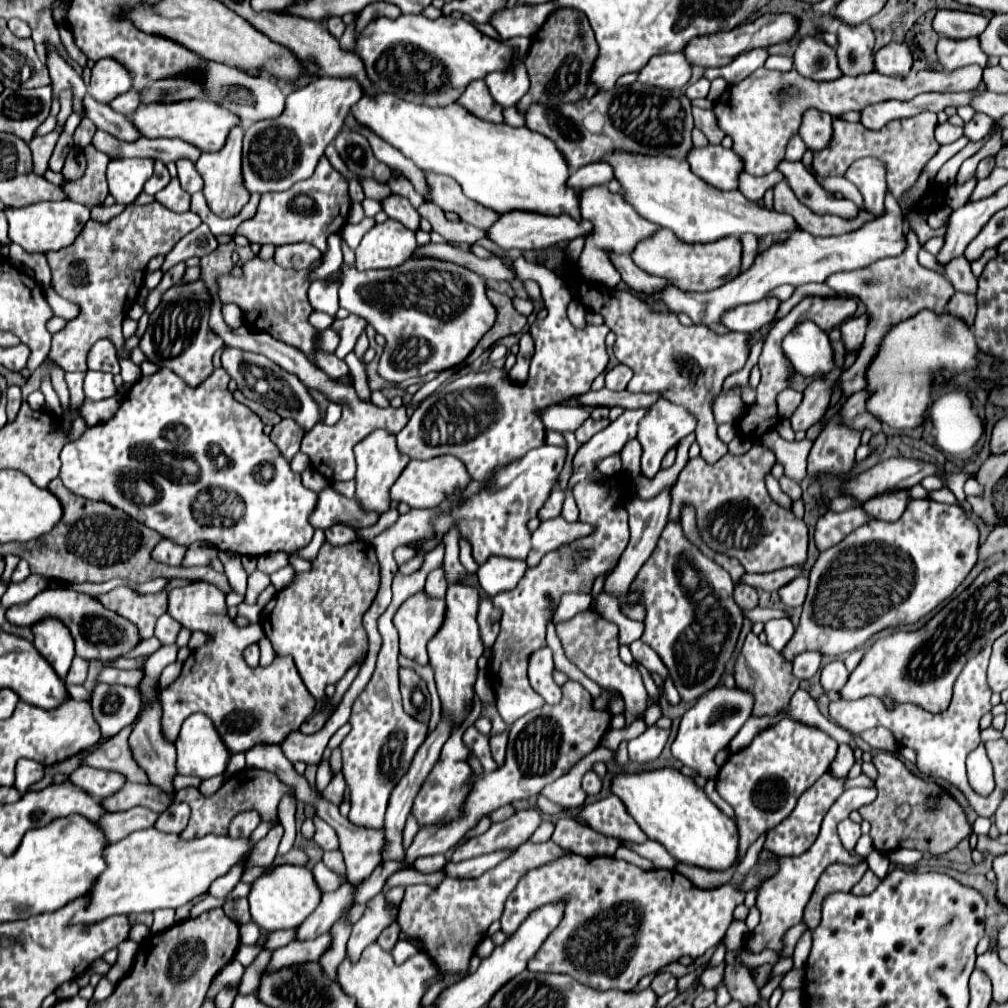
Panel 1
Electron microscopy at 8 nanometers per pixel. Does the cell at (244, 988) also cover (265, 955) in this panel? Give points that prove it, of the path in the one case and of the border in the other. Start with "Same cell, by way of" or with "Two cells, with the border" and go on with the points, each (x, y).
Same cell, by way of (252, 972)

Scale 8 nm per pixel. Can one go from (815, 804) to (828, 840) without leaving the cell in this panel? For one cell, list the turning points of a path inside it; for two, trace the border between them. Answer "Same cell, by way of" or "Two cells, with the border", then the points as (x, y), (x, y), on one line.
Two cells, with the border (792, 856), (801, 856), (806, 850), (810, 849), (810, 846), (818, 838), (824, 816), (826, 816), (828, 810), (830, 810), (834, 802), (845, 790)

